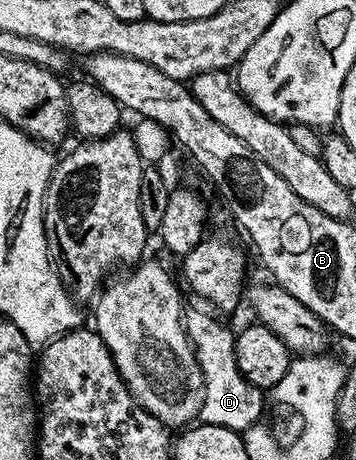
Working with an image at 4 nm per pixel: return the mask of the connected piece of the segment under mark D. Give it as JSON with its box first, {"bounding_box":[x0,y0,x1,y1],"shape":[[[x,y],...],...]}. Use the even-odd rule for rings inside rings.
{"bounding_box":[184,307,264,432],"shape":[[[191,307],[184,311],[184,328],[202,370],[203,404],[198,419],[204,424],[244,432],[262,419],[264,393],[262,389],[248,383],[237,370],[234,331],[231,332],[219,322],[220,317],[216,313],[206,311]]]}

